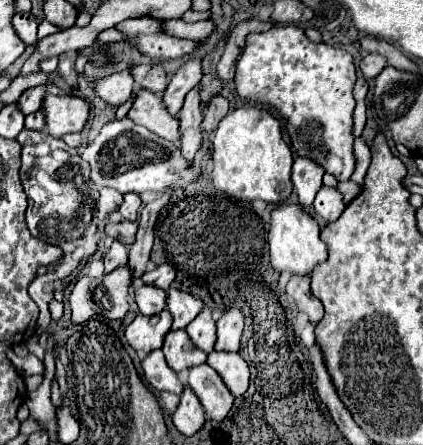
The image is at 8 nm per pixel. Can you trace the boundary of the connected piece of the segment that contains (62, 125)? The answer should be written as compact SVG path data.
M45 94L43 112L51 136L61 138L69 132L81 132L89 118L89 104L73 94Z

